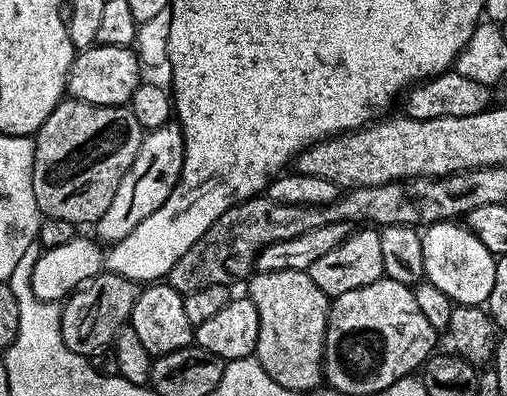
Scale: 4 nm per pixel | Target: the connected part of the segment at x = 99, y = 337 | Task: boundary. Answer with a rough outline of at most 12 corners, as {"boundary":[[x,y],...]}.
{"boundary":[[106,270],[62,301],[61,338],[91,358],[141,288]]}

